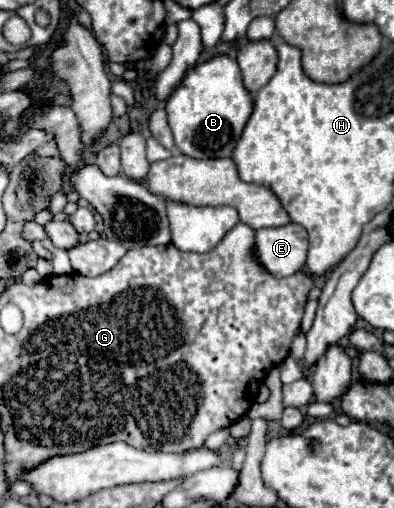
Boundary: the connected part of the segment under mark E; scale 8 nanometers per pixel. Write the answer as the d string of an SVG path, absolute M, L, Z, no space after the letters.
M298 223L258 229L254 235L254 257L274 277L286 277L304 269L308 233Z

